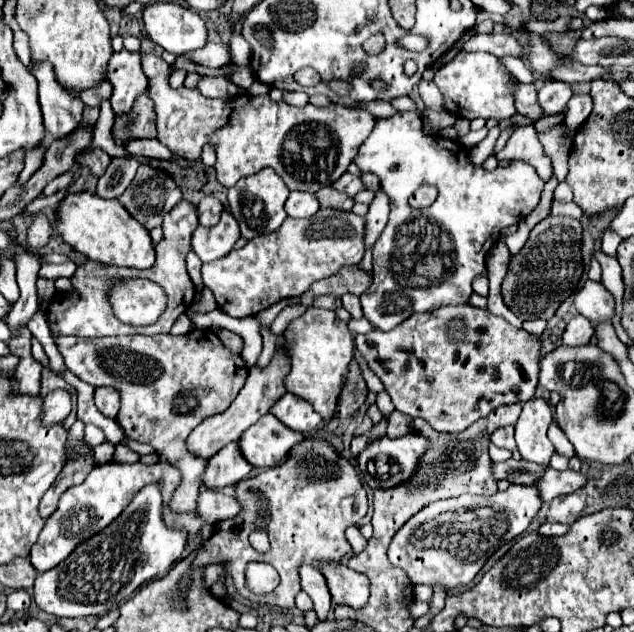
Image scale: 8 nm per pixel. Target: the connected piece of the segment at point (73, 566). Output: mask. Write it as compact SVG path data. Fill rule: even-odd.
M144 486L116 522L76 546L76 550L52 570L38 574L34 600L44 612L54 616L104 616L130 598L142 584L166 576L174 562L180 560L184 544L184 530L168 530L162 524L162 496L158 486Z

